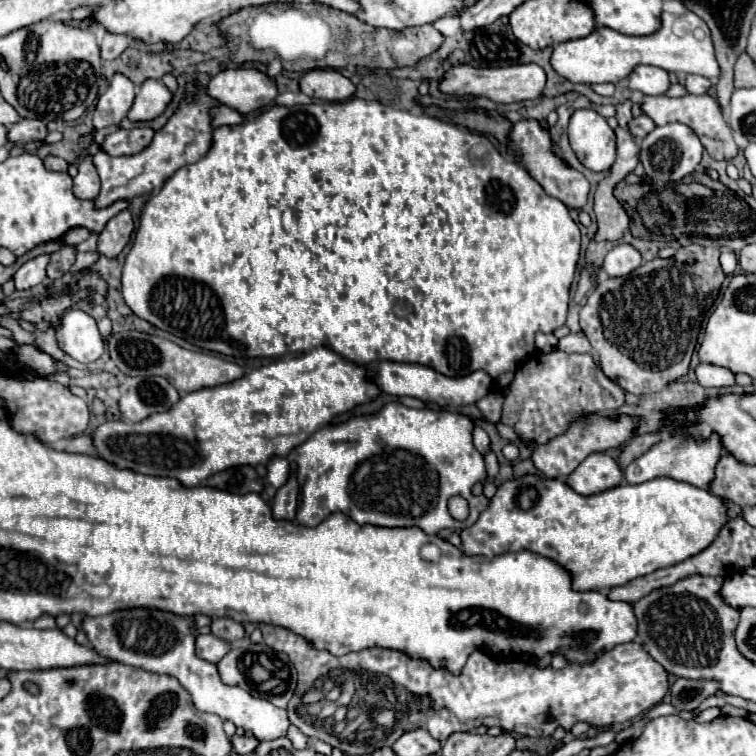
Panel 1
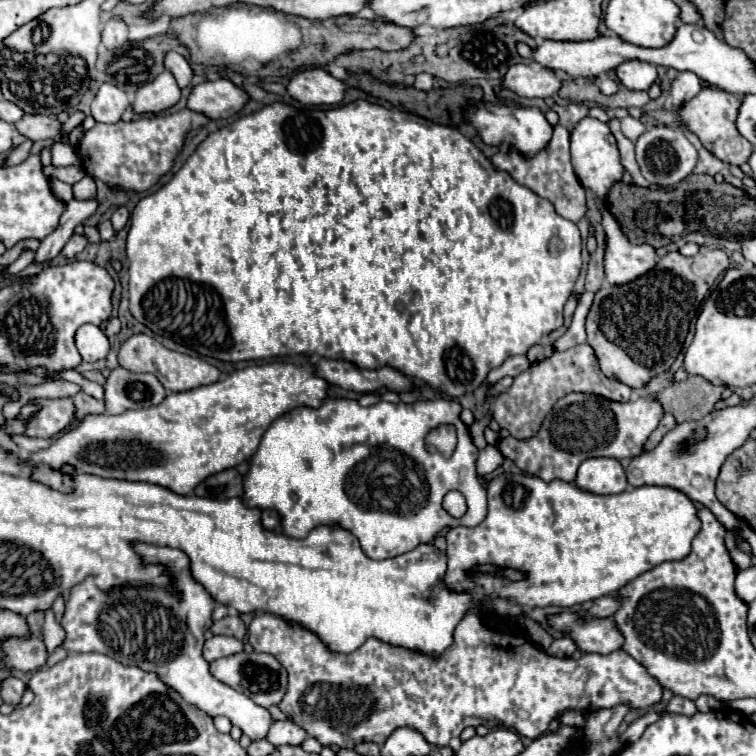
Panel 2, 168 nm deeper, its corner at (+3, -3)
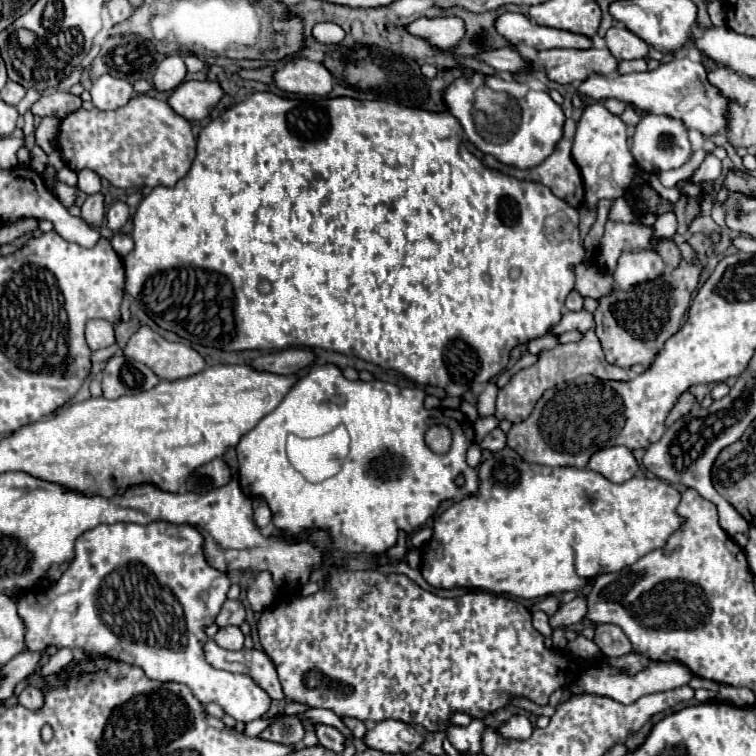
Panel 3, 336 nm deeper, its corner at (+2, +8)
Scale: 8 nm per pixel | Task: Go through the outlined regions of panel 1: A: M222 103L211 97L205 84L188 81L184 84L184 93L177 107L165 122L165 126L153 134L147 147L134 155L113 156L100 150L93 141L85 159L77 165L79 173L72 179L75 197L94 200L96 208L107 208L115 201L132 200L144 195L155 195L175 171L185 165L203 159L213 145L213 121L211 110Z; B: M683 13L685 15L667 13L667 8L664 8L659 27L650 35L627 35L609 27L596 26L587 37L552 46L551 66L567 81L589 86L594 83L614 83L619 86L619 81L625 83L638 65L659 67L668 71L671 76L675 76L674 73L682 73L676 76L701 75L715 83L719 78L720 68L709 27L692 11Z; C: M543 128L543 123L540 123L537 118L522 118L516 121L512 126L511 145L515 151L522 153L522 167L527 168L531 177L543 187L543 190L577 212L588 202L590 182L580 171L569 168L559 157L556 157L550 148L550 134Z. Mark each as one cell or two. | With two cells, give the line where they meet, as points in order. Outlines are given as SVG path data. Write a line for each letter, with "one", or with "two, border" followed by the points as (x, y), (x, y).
A: two, border (100, 150), (92, 158), (100, 182), (99, 192), (94, 200)
B: one
C: one

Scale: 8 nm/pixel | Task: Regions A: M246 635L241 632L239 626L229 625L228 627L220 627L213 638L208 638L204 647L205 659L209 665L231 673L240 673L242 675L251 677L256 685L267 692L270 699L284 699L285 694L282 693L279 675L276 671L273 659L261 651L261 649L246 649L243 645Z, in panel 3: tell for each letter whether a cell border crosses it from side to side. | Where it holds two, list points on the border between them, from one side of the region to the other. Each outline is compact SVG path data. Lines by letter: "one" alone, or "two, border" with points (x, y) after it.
A: two, border (212, 638), (217, 645), (229, 650), (243, 648)

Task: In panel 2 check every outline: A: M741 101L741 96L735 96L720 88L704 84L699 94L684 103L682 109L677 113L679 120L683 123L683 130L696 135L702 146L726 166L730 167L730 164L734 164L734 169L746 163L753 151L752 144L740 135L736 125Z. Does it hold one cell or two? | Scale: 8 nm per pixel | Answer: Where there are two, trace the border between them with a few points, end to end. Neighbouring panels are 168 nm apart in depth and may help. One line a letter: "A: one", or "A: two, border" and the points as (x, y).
A: one

